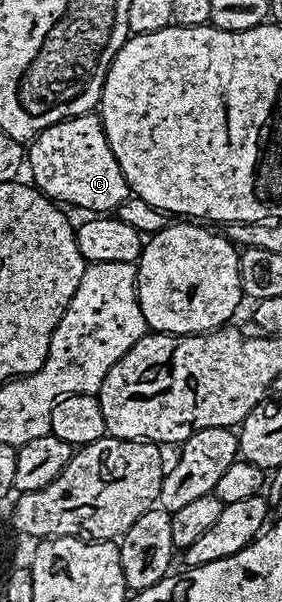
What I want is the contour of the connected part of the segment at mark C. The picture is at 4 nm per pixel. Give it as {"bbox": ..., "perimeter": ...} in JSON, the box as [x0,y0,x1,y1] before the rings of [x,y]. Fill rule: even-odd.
{"bbox":[26,112,130,216],"perimeter":[[[96,112],[79,114],[41,130],[35,138],[31,139],[27,147],[26,166],[28,170],[32,169],[31,181],[41,194],[60,204],[69,202],[70,205],[77,206],[80,210],[88,210],[84,212],[91,212],[96,216],[111,215],[130,197],[128,181],[106,140],[104,125],[99,113]]]}

